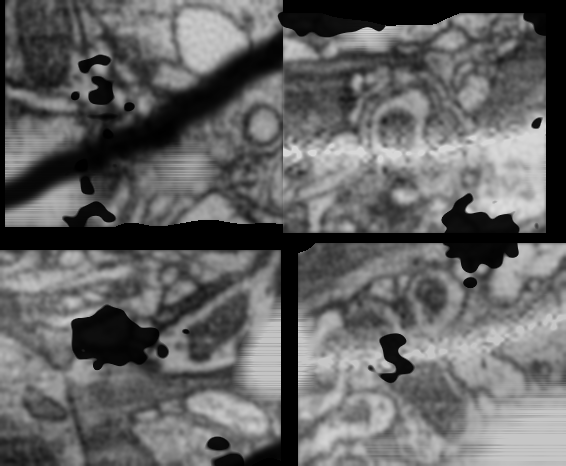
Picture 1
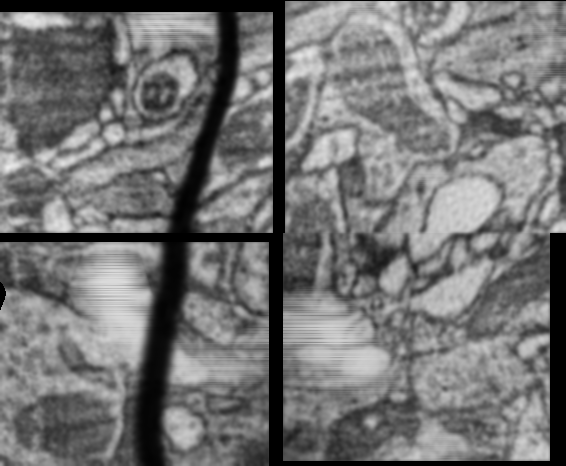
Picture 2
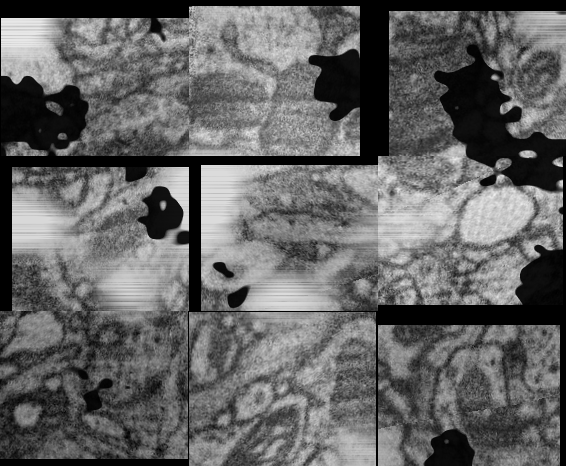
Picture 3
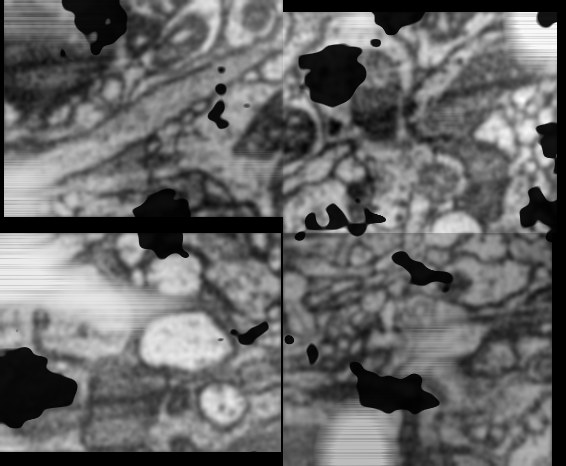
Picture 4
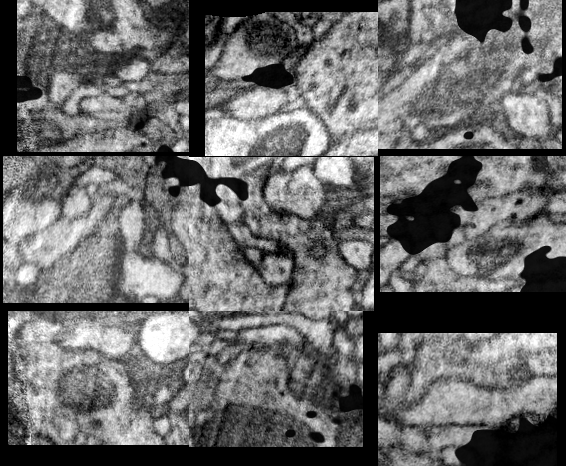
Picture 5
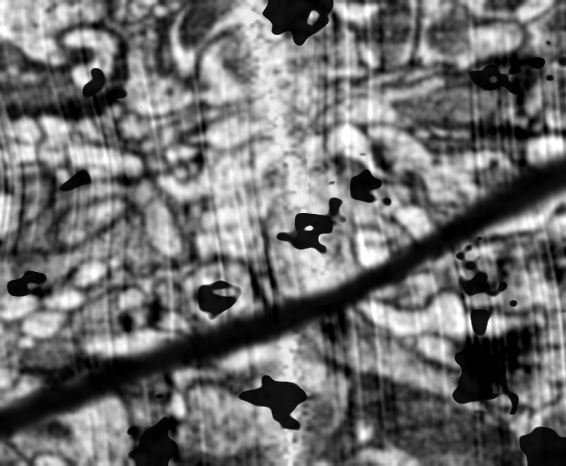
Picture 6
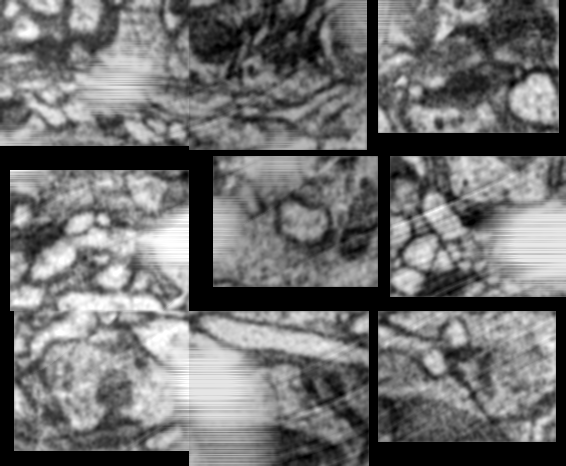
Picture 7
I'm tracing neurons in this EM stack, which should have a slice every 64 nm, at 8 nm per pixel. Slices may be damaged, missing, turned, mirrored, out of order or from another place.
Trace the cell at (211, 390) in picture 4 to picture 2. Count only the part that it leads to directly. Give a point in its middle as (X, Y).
(186, 428)

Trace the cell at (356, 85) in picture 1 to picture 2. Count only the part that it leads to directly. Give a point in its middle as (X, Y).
(122, 44)

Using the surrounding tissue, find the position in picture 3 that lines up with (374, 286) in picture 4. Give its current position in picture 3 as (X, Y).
(404, 277)

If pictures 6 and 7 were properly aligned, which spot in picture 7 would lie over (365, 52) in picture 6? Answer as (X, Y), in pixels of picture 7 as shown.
(340, 55)

